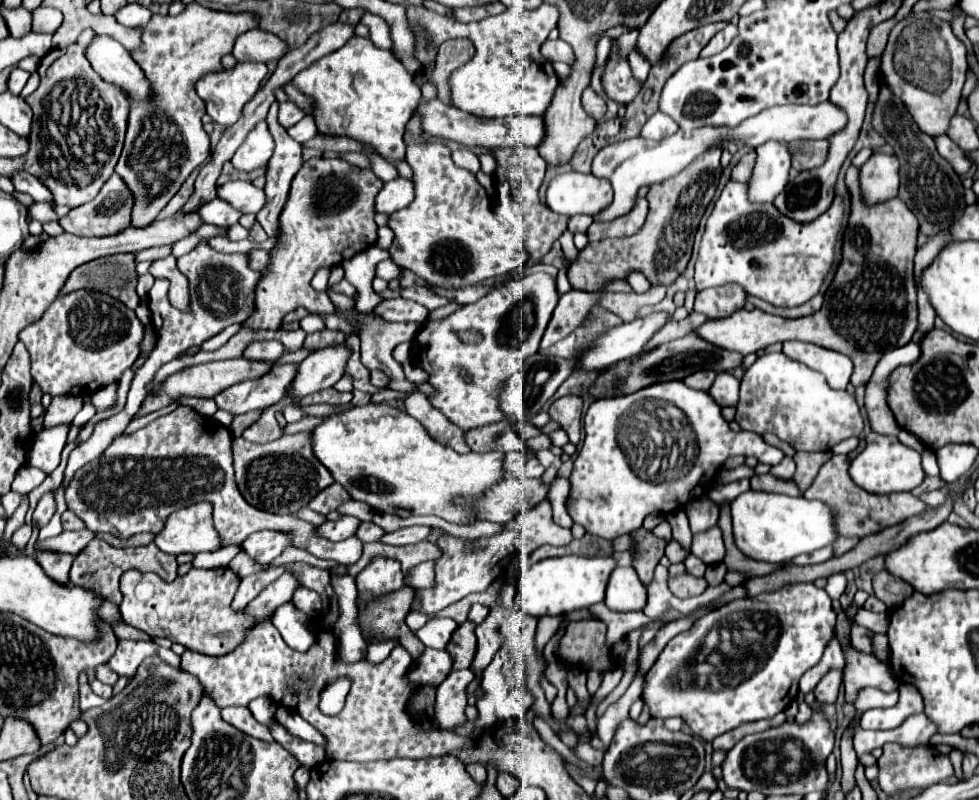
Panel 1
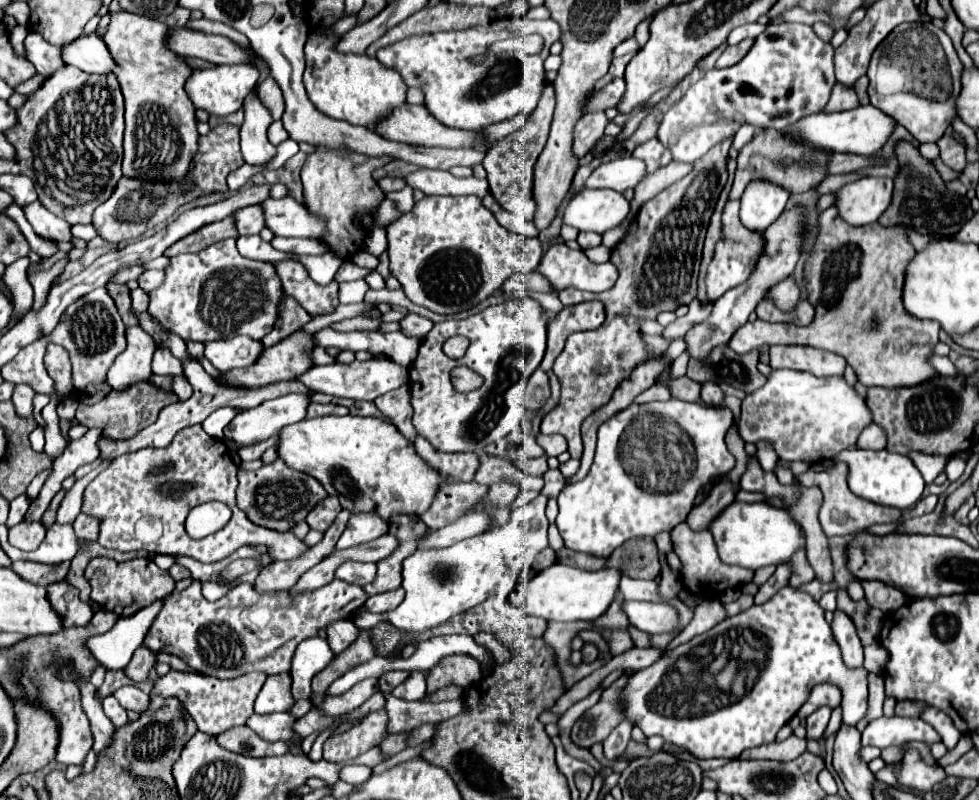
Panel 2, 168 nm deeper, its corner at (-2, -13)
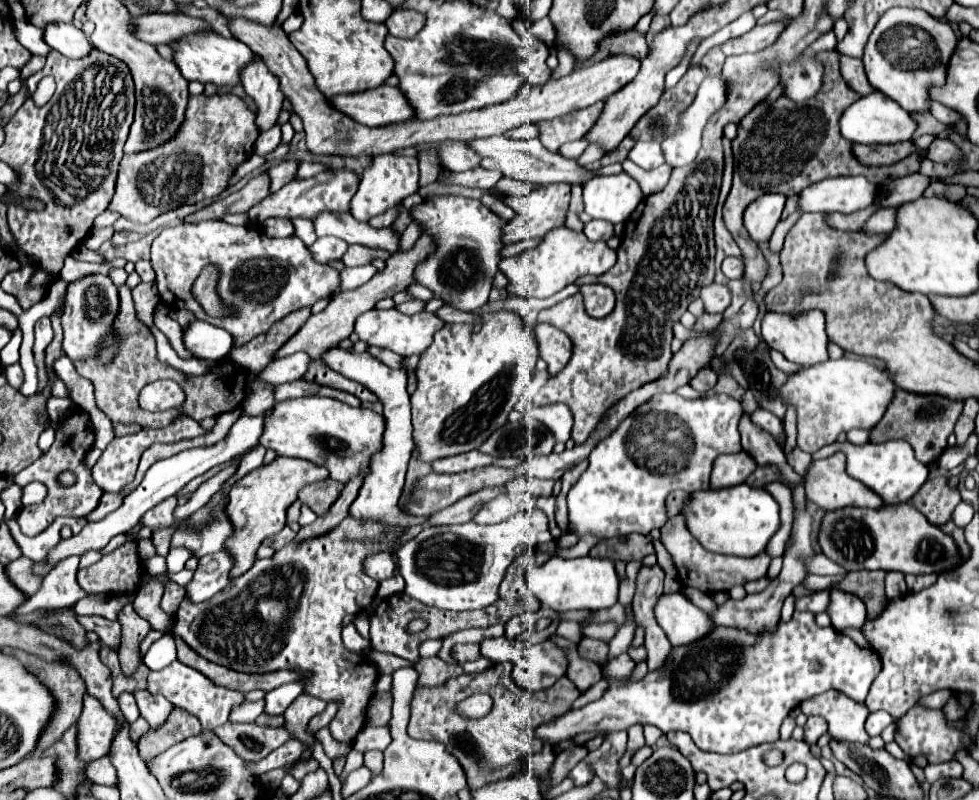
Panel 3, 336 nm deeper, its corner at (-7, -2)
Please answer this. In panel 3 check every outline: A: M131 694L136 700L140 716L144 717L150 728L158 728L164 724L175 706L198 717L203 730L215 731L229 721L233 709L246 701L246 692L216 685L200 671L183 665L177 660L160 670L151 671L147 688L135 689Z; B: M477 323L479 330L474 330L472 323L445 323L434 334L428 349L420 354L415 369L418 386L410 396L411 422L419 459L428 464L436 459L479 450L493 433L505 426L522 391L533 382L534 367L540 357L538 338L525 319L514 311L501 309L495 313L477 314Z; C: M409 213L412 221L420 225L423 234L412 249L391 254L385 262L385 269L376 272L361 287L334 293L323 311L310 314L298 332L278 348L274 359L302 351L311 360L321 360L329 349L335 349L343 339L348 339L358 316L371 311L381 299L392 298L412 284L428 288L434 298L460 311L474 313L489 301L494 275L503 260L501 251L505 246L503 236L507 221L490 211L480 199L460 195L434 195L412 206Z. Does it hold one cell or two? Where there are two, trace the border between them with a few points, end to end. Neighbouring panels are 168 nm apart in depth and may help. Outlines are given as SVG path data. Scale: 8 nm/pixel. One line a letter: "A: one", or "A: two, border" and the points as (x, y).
A: two, border (147, 687), (151, 692), (164, 696), (173, 705)
B: one
C: two, border (422, 235), (426, 235), (432, 241), (432, 248), (412, 270), (412, 279), (415, 283)

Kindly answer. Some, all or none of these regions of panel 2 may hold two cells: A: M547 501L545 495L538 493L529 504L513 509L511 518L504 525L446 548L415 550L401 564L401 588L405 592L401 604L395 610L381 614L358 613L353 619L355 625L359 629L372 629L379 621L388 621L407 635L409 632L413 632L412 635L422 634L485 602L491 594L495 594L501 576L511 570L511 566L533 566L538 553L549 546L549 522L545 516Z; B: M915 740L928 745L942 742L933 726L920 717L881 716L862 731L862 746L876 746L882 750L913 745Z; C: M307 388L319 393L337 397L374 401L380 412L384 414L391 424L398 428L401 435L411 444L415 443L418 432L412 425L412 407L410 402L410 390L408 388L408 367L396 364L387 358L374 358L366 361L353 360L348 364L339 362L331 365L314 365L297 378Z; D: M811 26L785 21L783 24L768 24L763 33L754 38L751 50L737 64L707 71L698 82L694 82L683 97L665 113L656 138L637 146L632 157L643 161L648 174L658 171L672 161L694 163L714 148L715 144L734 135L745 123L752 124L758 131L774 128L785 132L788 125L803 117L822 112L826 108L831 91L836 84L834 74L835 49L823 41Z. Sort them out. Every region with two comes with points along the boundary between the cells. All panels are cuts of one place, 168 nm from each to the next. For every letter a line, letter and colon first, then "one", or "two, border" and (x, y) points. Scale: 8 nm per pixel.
A: one
B: one
C: two, border (407, 385), (404, 384), (379, 395), (374, 401)
D: two, border (656, 136), (670, 152), (672, 160)

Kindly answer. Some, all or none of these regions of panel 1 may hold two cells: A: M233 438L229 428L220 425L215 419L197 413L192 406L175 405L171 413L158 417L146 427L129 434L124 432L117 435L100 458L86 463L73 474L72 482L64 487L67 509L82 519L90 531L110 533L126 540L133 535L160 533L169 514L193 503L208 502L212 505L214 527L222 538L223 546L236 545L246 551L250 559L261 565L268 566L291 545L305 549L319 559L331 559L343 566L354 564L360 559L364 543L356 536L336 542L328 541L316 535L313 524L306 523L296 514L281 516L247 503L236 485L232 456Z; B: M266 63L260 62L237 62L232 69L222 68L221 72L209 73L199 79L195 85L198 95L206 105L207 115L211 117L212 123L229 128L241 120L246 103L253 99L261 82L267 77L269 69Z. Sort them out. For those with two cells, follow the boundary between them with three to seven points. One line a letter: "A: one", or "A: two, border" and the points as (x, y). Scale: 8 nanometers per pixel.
A: two, border (293, 544), (287, 533), (281, 530), (263, 529), (253, 532), (240, 546)
B: one

